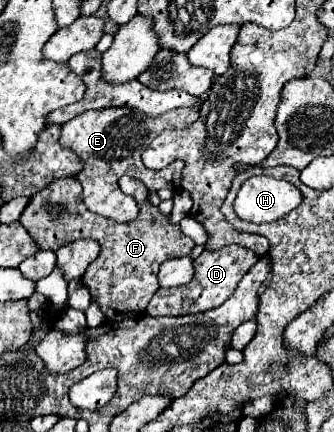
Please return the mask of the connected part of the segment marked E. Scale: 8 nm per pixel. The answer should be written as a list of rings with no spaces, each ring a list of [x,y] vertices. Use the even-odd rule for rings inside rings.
[[[118,107],[118,109],[102,109],[102,111],[88,111],[78,117],[74,117],[70,123],[62,125],[60,145],[74,151],[78,159],[82,161],[82,173],[76,173],[76,179],[82,185],[82,199],[86,207],[106,219],[114,219],[118,223],[130,223],[138,217],[136,201],[128,195],[124,195],[118,187],[118,179],[122,175],[130,175],[146,185],[150,191],[158,191],[162,187],[168,187],[170,191],[176,191],[180,187],[180,173],[182,173],[182,161],[174,161],[168,165],[168,169],[148,169],[142,163],[142,151],[150,145],[154,137],[158,137],[166,129],[186,129],[194,121],[198,121],[196,109],[174,109],[162,117],[142,117],[142,113],[134,113],[134,109]]]

